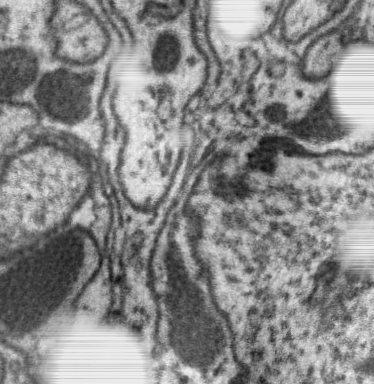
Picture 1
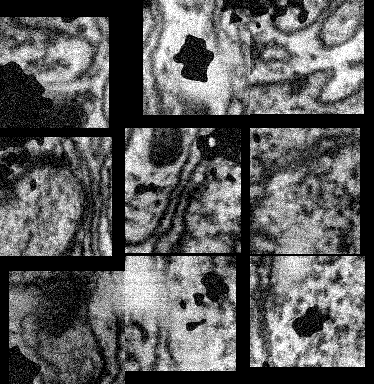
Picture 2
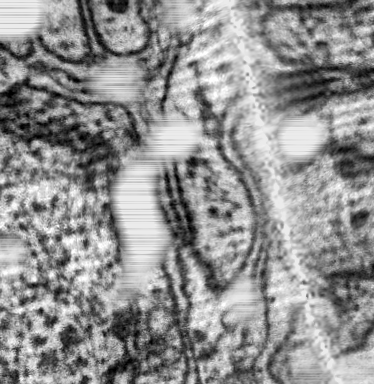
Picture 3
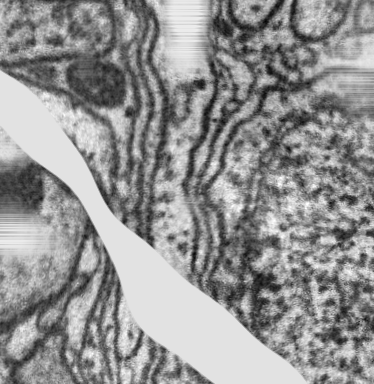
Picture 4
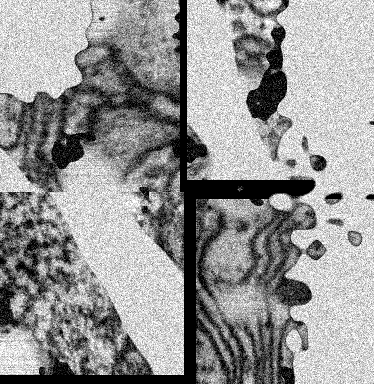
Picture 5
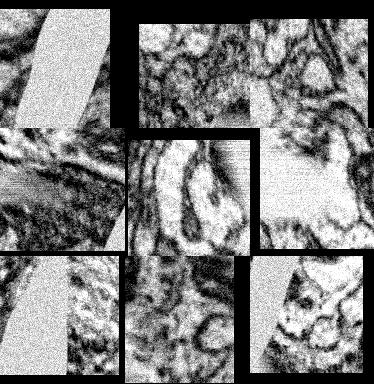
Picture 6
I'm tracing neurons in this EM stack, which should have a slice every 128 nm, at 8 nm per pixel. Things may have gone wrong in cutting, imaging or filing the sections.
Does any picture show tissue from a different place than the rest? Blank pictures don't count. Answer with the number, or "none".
6

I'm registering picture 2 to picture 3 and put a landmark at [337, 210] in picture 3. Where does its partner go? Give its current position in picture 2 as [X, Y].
[25, 230]

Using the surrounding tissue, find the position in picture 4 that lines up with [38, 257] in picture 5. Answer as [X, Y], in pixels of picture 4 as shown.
[341, 229]

